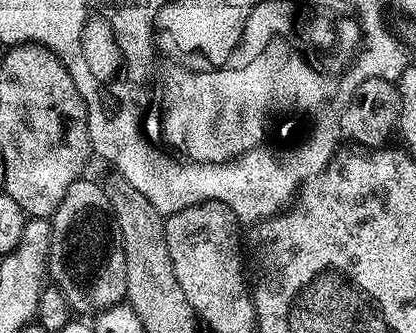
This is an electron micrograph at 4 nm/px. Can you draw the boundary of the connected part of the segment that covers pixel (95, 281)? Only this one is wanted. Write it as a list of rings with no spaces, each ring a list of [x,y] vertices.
[[[88,179],[71,183],[63,203],[51,218],[51,247],[47,277],[67,299],[77,315],[100,315],[126,300],[127,259],[123,255],[123,235],[104,188]]]

